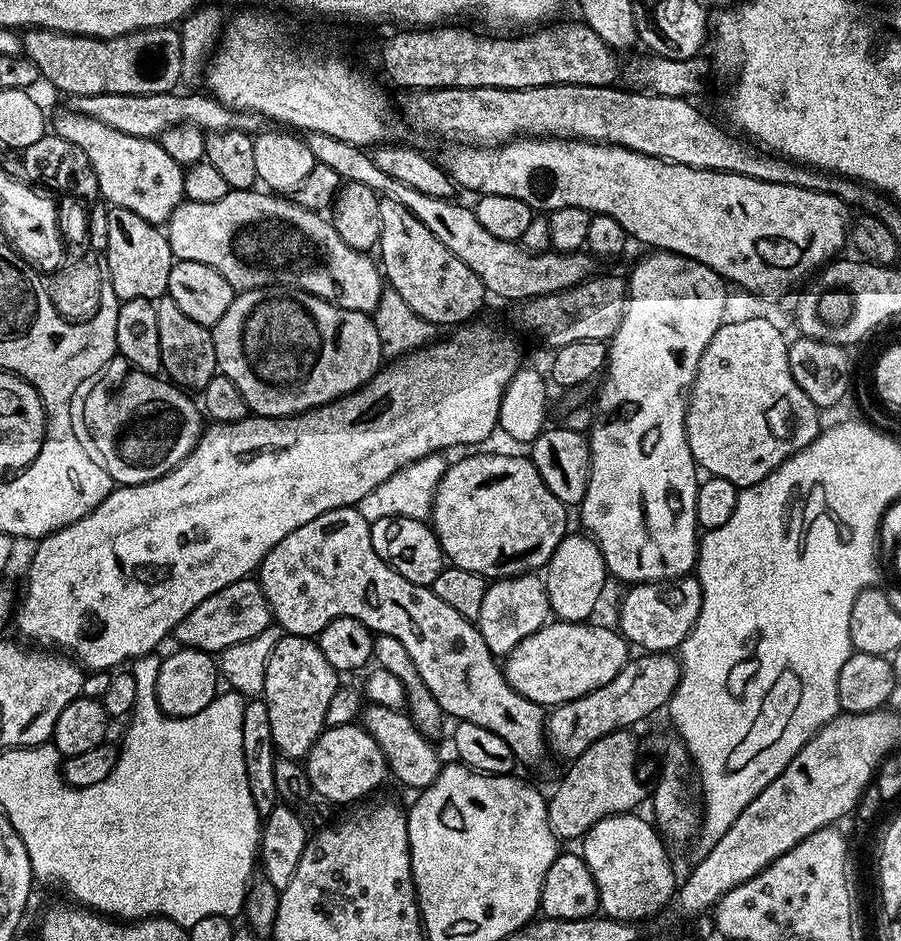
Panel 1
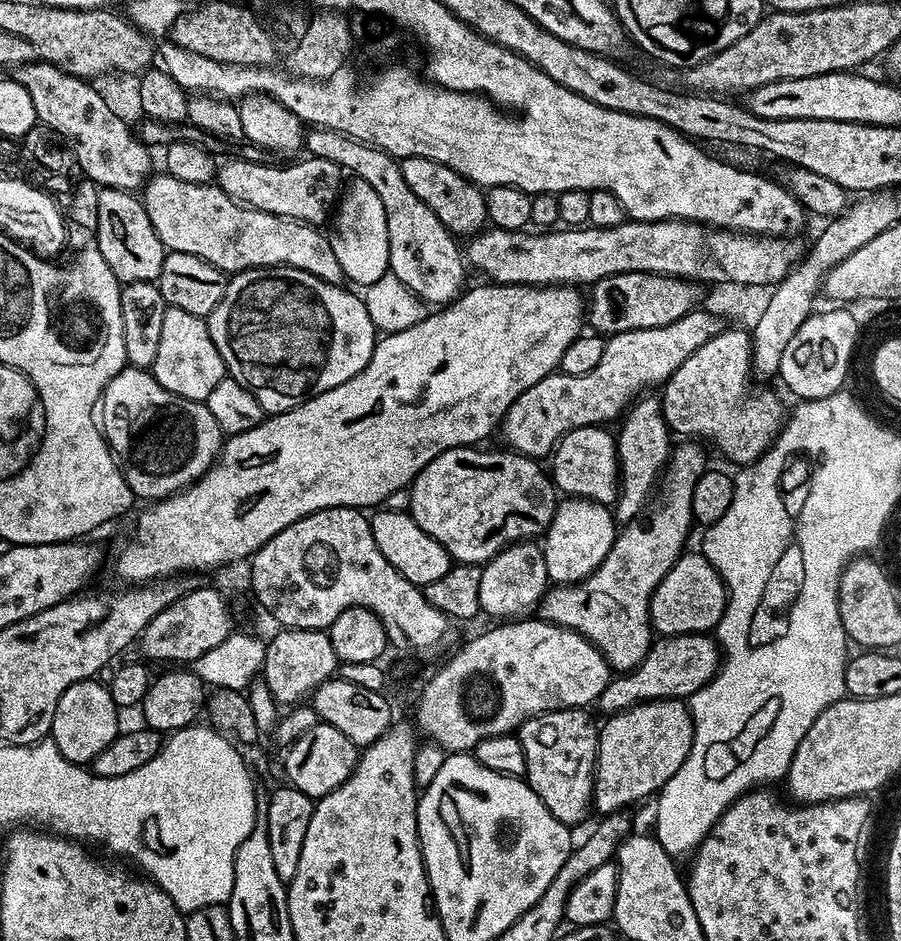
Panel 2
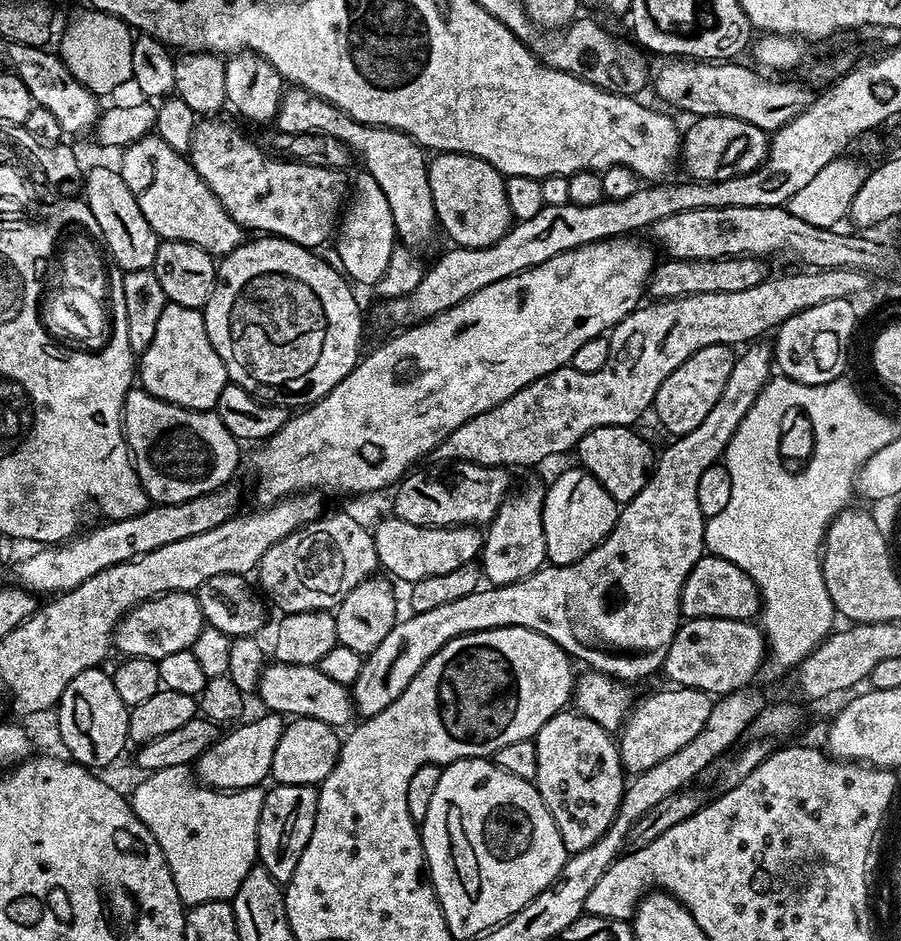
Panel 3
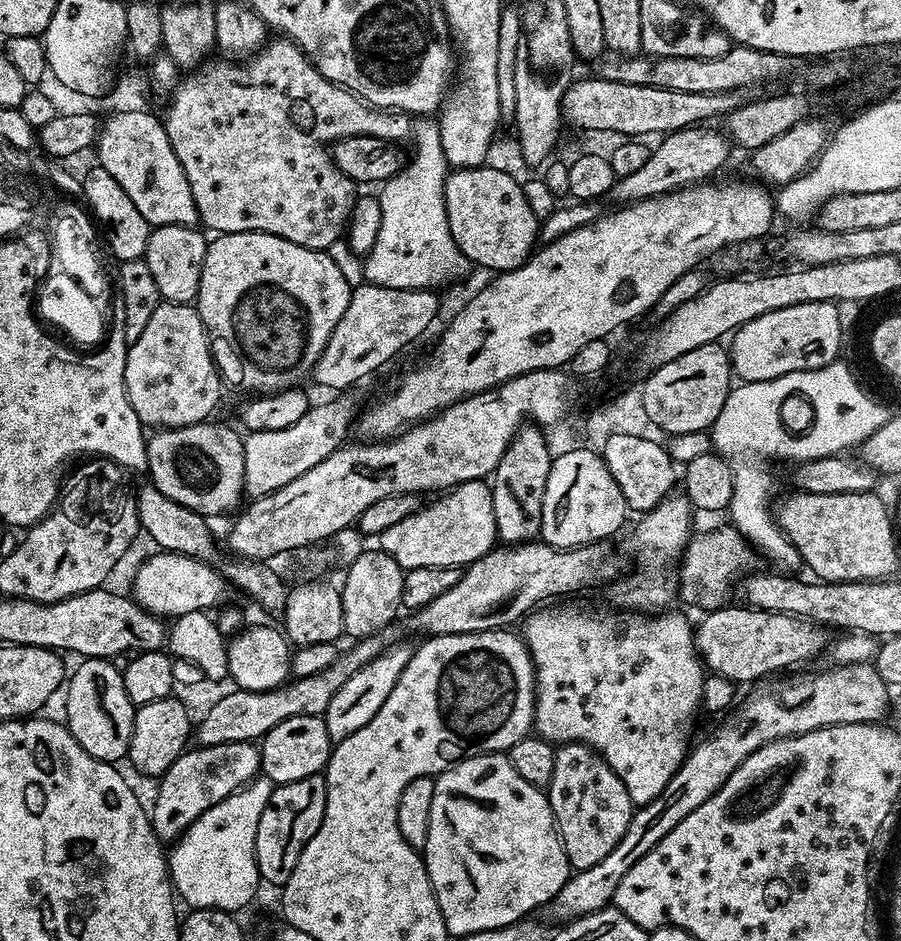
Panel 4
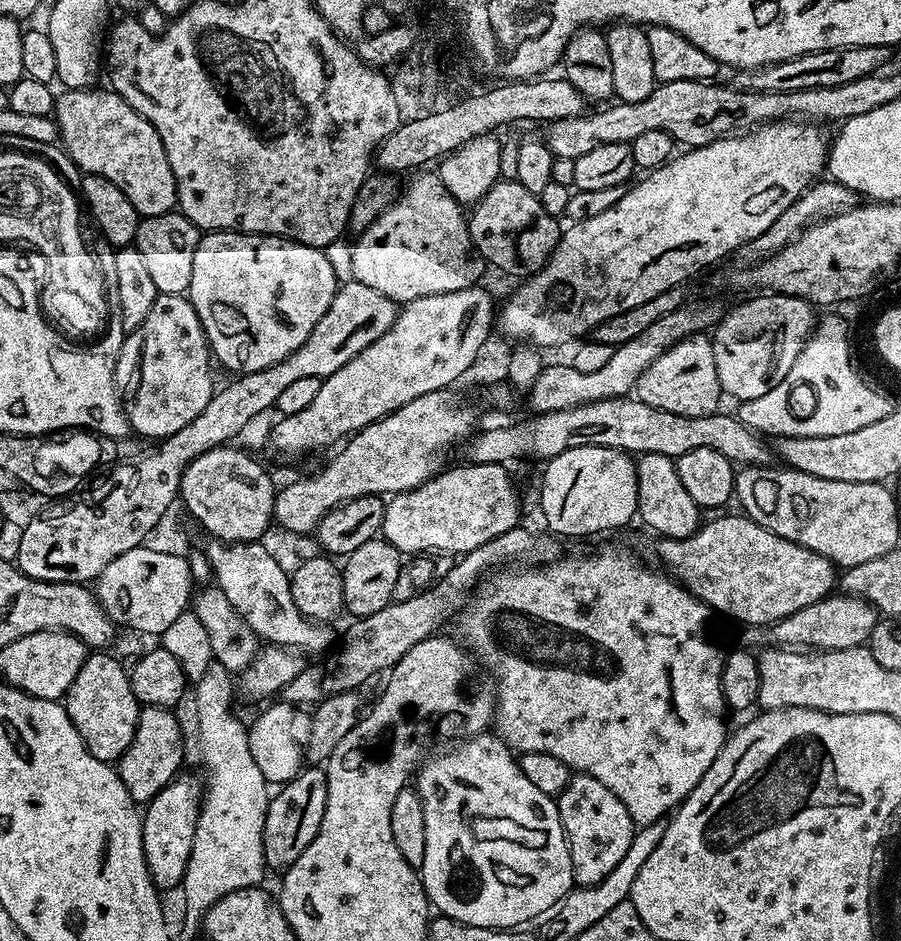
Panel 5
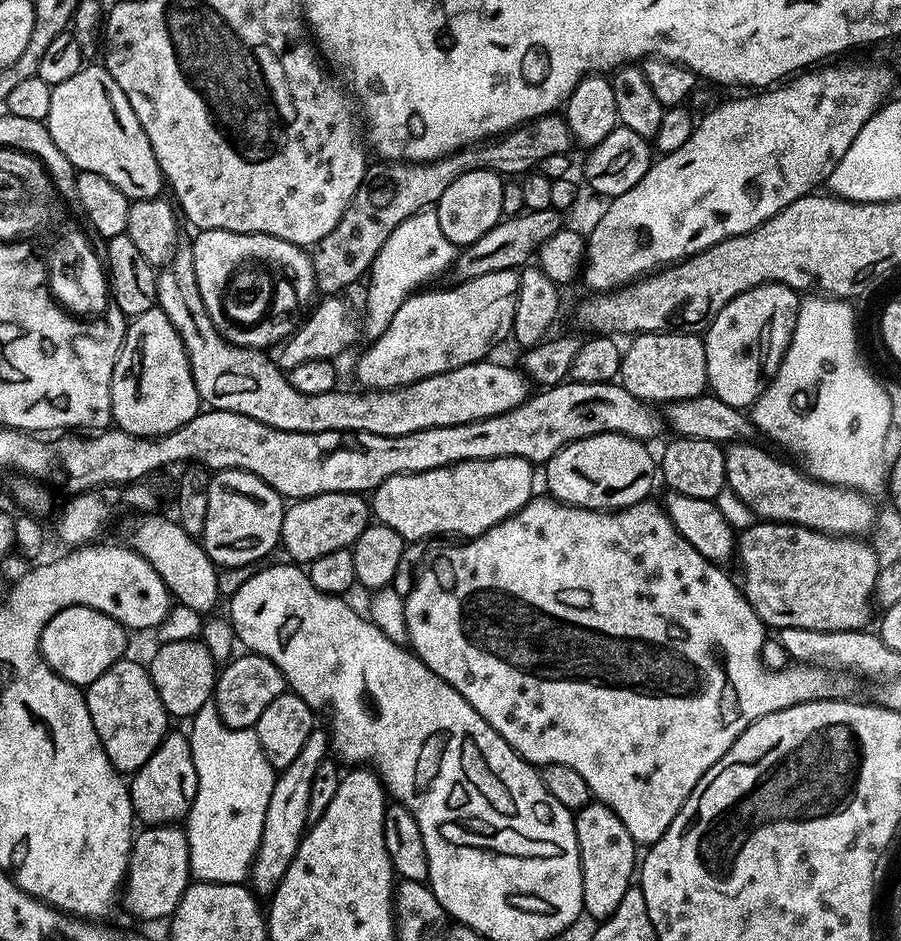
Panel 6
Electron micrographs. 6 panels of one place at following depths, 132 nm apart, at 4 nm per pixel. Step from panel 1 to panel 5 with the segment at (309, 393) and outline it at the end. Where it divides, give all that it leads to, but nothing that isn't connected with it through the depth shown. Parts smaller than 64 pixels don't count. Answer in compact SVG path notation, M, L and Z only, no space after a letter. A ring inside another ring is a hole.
M209 231L201 235L198 250L194 250L194 266L190 270L186 295L204 327L211 355L220 359L222 367L229 368L232 374L266 370L294 354L294 350L310 338L310 330L314 330L322 314L330 310L338 287L336 268L328 261L328 254L279 236Z

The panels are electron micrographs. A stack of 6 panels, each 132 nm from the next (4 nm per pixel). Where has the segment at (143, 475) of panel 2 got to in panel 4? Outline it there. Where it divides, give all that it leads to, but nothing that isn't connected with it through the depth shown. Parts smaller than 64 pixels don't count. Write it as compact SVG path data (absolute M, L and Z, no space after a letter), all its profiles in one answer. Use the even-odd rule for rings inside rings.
M212 423L161 428L153 431L146 440L146 472L152 475L151 487L205 518L213 518L219 512L228 512L231 508L239 509L240 496L245 495L244 442L241 433L228 424Z

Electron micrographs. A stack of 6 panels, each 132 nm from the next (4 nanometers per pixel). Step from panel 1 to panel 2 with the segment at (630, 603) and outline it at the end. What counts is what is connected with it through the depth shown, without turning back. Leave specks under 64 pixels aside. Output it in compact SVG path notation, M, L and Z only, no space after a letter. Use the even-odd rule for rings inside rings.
M685 551L683 556L670 566L666 578L658 582L650 598L650 618L653 633L661 637L681 636L695 632L711 633L720 625L728 605L728 587L714 565L703 551Z

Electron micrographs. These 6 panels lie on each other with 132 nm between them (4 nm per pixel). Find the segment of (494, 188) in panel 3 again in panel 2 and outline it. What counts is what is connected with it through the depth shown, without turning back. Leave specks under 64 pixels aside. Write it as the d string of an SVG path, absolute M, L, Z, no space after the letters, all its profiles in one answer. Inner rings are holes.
M405 156L400 160L402 178L406 178L406 186L438 214L438 222L446 226L457 238L471 238L488 224L488 211L484 201L485 193L481 185L474 184L464 176L459 176L450 166L442 166L442 162L434 162L430 158Z

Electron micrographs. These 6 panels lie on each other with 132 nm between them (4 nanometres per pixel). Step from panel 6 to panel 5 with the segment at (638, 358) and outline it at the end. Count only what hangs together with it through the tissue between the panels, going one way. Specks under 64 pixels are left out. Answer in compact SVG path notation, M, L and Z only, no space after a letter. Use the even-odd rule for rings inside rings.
M707 335L687 336L682 342L670 346L666 354L654 358L634 389L635 399L646 402L658 410L683 416L708 416L721 407L722 393L718 382L718 366L714 366L714 350Z

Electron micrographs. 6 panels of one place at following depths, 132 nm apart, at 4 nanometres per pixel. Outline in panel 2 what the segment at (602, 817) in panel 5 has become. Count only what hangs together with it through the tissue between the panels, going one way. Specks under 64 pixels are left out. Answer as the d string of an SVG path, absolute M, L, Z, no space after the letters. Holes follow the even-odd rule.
M559 708L556 712L543 712L540 716L531 716L518 729L520 745L526 754L526 779L528 784L542 798L546 810L558 818L558 822L575 826L593 811L592 783L596 781L596 755L600 741L600 728L592 721L591 711L583 708Z

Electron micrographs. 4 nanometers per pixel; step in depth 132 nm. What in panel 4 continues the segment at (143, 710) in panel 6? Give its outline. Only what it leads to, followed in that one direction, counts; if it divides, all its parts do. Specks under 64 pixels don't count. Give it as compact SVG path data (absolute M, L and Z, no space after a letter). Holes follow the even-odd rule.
M84 658L79 663L73 672L71 669L66 680L68 729L93 760L123 761L128 755L132 723L136 717L136 708L126 694L124 674L114 670L108 658Z

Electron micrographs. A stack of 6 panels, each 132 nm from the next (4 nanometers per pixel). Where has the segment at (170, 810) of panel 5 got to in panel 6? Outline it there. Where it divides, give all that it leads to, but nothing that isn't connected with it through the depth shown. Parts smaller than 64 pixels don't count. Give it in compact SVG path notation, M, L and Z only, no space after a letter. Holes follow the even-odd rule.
M176 824L141 827L132 841L128 872L122 885L122 904L128 907L130 915L140 920L167 921L191 878L187 831Z

